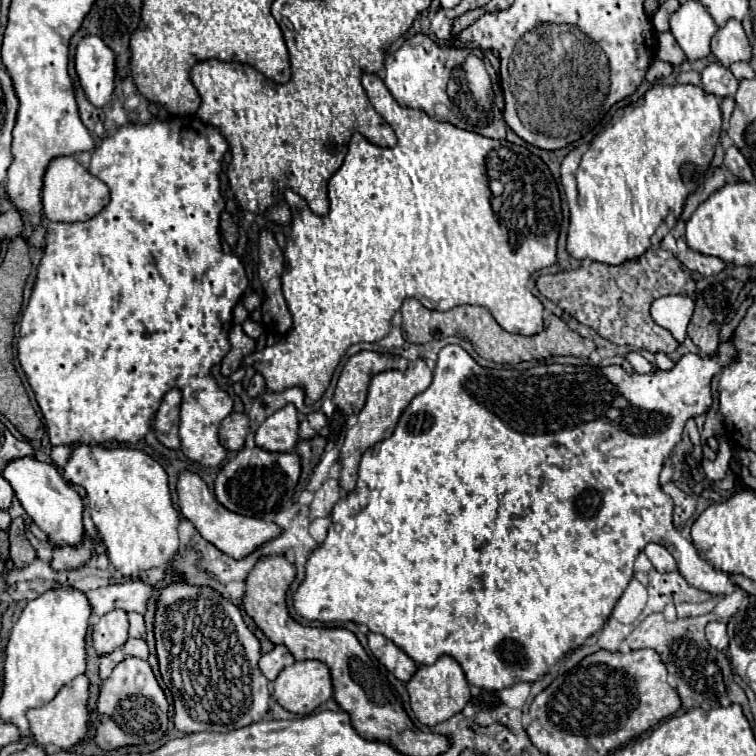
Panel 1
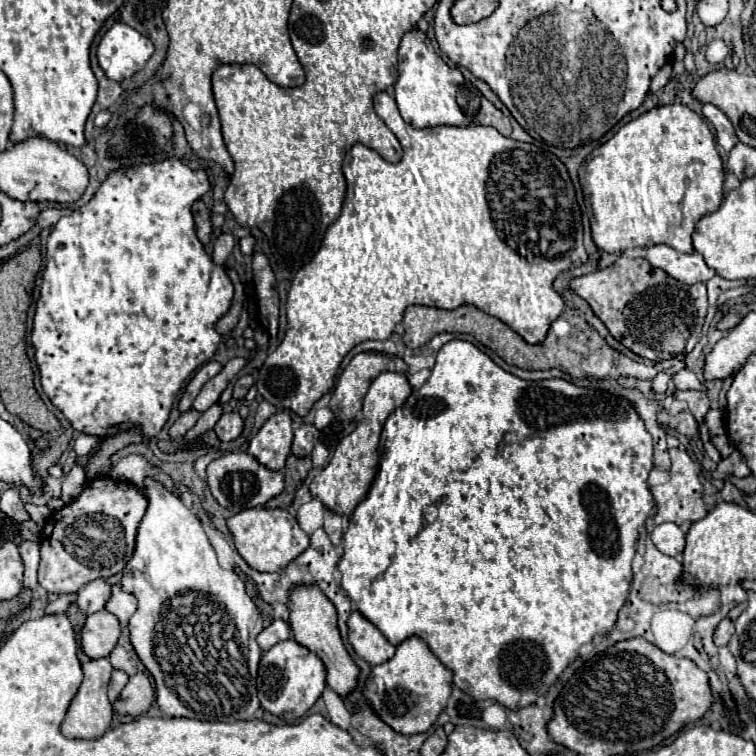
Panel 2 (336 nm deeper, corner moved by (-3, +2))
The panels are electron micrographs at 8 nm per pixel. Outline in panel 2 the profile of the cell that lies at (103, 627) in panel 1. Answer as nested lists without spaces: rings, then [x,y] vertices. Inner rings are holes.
[[[107,610],[89,614],[81,630],[81,648],[89,658],[105,658],[115,648],[121,636],[117,618]]]

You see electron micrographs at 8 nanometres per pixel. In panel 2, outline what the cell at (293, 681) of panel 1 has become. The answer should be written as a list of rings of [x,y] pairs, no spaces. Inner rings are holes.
[[[293,638],[277,642],[275,646],[263,652],[259,662],[259,676],[257,676],[257,692],[263,710],[271,712],[273,716],[301,718],[317,702],[323,688],[325,688],[323,662],[319,660],[317,654],[297,644]]]

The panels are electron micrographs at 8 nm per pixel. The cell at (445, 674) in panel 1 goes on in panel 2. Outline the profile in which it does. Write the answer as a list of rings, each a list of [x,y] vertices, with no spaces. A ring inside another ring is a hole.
[[[411,636],[397,646],[391,660],[371,668],[371,676],[363,688],[363,696],[369,702],[371,710],[387,726],[391,726],[399,734],[411,736],[429,730],[439,712],[445,710],[451,696],[451,678],[451,670],[439,662],[429,646],[421,638]]]

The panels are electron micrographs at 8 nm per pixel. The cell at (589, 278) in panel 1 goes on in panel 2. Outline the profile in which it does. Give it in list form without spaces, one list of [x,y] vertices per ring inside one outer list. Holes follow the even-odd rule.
[[[619,256],[619,260],[599,272],[587,274],[587,276],[579,276],[571,280],[571,290],[575,290],[583,300],[589,302],[589,306],[593,308],[593,312],[603,320],[603,324],[609,328],[609,332],[631,352],[635,352],[641,358],[653,360],[653,362],[661,362],[661,360],[669,360],[675,356],[681,356],[687,348],[687,342],[691,338],[691,334],[701,332],[705,314],[707,314],[707,290],[705,284],[681,284],[675,278],[671,278],[669,274],[665,274],[663,270],[657,270],[653,266],[649,266],[649,262],[645,262],[645,258],[629,258],[629,256]]]

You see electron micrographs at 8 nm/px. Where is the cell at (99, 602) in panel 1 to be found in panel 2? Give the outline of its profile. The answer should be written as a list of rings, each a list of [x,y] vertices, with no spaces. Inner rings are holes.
[[[103,578],[91,580],[89,584],[85,584],[77,592],[77,606],[85,614],[93,614],[97,610],[103,610],[105,608],[105,598],[109,598],[109,590],[111,590],[111,586]]]

